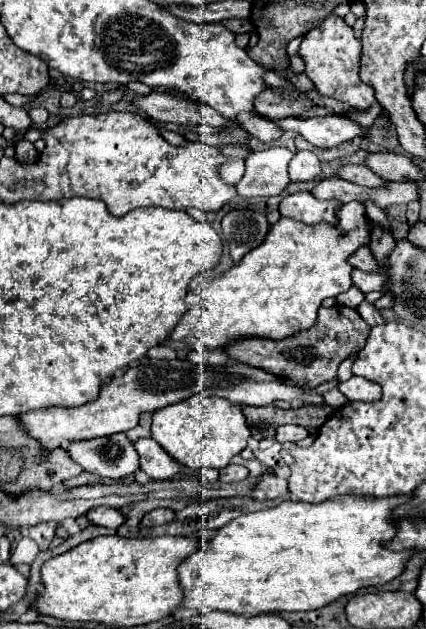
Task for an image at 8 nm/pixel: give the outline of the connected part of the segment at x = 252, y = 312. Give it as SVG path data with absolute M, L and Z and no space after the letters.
M343 204L337 216L337 226L325 222L309 226L291 218L281 218L273 224L263 246L251 250L223 276L207 280L193 290L201 306L201 318L191 324L189 336L215 350L241 338L283 340L313 326L321 302L351 288L353 268L347 258L359 246L369 244L369 218L363 204Z

